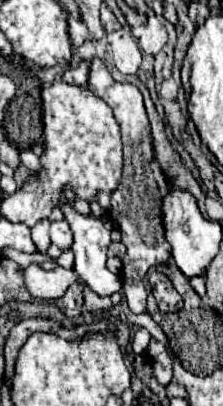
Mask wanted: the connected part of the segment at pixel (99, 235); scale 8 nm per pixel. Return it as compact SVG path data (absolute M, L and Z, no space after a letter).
M63 203L61 205L61 211L65 213L65 219L69 221L69 225L73 227L73 235L75 235L75 241L73 241L73 253L75 257L73 269L75 273L81 277L81 281L93 291L97 293L99 297L111 297L113 293L121 291L121 279L107 271L107 247L111 243L111 231L105 227L103 219L95 219L95 217L83 217L79 215L75 209L69 207L69 203Z

